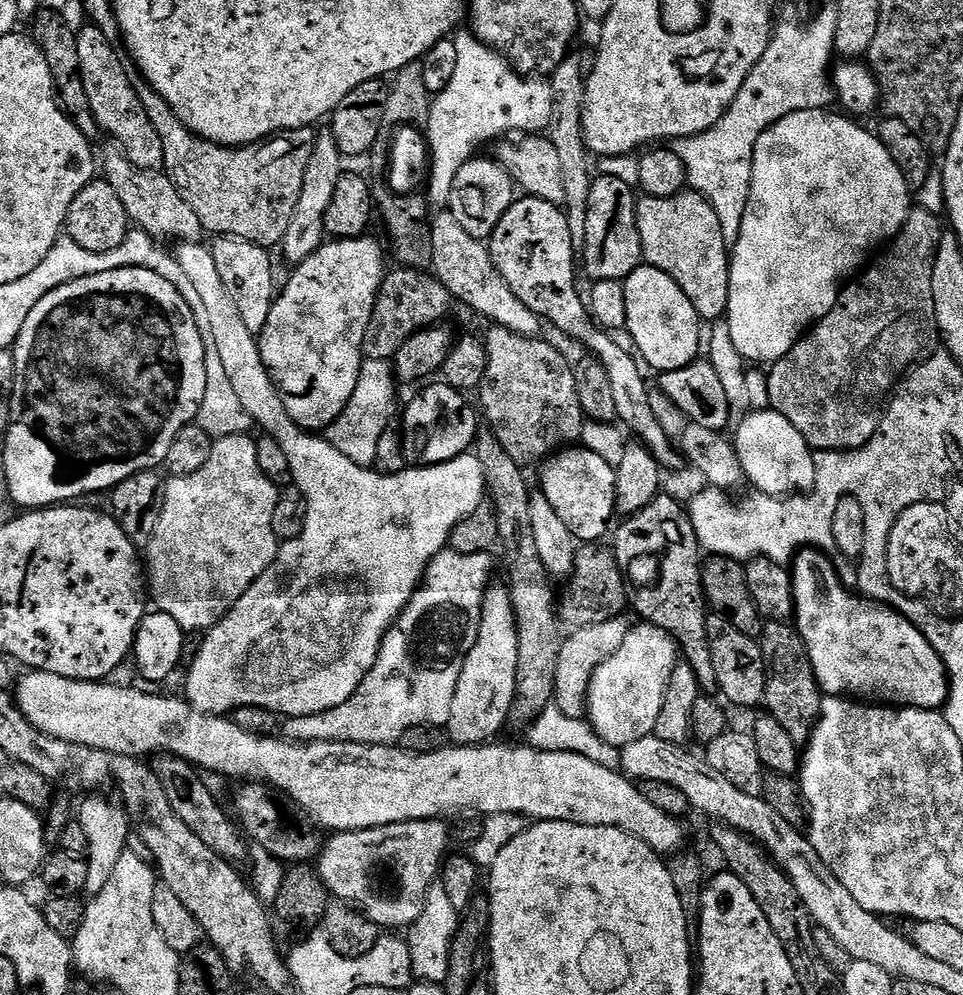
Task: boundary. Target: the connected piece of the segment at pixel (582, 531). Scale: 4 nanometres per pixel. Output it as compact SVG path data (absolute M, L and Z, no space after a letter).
M569 446L543 461L540 472L539 491L543 492L544 497L550 506L554 506L554 511L558 513L558 518L566 522L570 534L574 534L580 542L600 542L604 535L613 527L612 516L617 515L616 511L616 469L606 462L606 458L594 454L594 450L583 446Z

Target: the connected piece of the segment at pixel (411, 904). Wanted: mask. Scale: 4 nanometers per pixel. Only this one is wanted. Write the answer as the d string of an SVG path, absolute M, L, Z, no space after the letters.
M443 819L411 820L357 832L337 832L323 841L318 857L320 880L337 901L361 909L365 916L382 930L404 930L414 923L428 897L432 884L437 883L450 845L450 828Z

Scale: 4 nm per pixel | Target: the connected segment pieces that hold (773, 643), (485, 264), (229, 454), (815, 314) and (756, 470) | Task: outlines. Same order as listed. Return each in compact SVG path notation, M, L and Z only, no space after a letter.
M770 620L765 623L758 643L766 666L766 694L763 707L767 715L778 718L778 723L786 730L786 734L790 734L796 745L807 745L816 723L820 721L822 693L820 684L816 681L814 666L810 662L806 642L791 623Z
M440 210L431 217L432 225L432 245L434 254L432 255L431 271L437 280L446 286L446 290L452 296L453 301L465 304L468 308L473 308L480 316L492 320L493 325L510 330L519 336L541 335L540 327L542 321L539 316L530 310L516 295L510 286L498 274L498 270L492 261L492 253L488 250L485 241L475 240L470 234L466 234L465 228L458 223L458 218L454 218L451 210Z
M248 434L221 435L213 443L210 459L207 460L206 466L202 466L202 470L189 476L173 476L164 485L164 501L158 518L158 526L154 526L154 534L146 546L146 552L148 552L148 560L146 556L146 584L150 589L151 603L153 600L156 603L153 605L159 611L170 614L185 633L207 633L208 629L213 628L223 616L228 615L229 610L238 602L238 598L242 598L242 594L246 594L246 590L250 590L252 583L274 562L278 551L278 541L272 523L274 522L274 510L277 502L280 501L281 493L278 491L277 485L272 484L270 478L266 478L262 474L262 470L258 466L256 440L250 437L251 435Z
M802 110L774 122L758 138L758 146L754 146L754 162L752 163L752 181L750 182L750 198L746 202L746 210L742 214L742 226L735 233L734 243L730 248L730 302L726 323L730 330L730 338L734 338L734 348L742 354L745 362L752 360L756 364L771 366L780 360L796 345L801 336L815 326L820 319L836 305L841 288L851 281L869 263L868 255L881 246L887 245L902 230L914 201L910 197L910 189L906 186L906 178L902 178L902 170L890 158L890 150L882 146L879 135L875 131L867 132L863 123L841 114L839 111Z
M765 410L749 411L744 421L735 425L734 443L738 462L744 471L744 479L755 491L768 496L790 496L807 494L816 487L816 458L814 449L808 445L806 438L782 418L782 414Z

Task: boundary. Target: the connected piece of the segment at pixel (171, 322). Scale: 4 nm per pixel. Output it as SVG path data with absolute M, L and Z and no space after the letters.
M119 268L94 274L90 278L78 278L66 286L58 286L26 318L14 345L16 358L16 377L12 391L12 410L4 436L4 460L8 483L8 500L16 503L20 510L35 510L76 502L79 496L92 496L95 492L107 493L139 472L156 470L161 467L170 454L170 442L178 438L178 430L195 421L202 406L202 394L206 394L206 350L202 346L202 334L194 322L192 307L158 274L148 268Z

